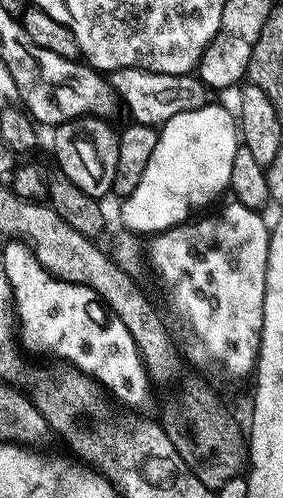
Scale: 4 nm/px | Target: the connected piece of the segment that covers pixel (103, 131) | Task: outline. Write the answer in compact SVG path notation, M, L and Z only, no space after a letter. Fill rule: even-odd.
M84 117L71 119L68 123L60 123L54 128L55 159L54 162L77 188L89 197L98 200L103 195L112 194L113 173L117 173L117 145L119 137L116 128L111 128L106 118Z

